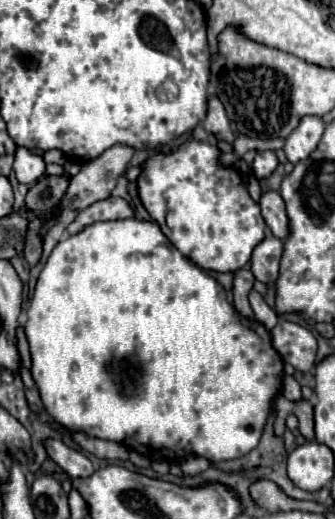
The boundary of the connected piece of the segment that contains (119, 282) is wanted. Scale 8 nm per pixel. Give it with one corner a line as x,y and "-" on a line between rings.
120,219
120,221
98,221
88,225
84,231
70,235
66,241
60,241
50,253
36,289
28,307
28,323
26,337
30,345
32,357
32,379
38,387
40,399
48,415
68,427
70,431
86,433
88,437
116,441
120,445
130,447
132,451
158,461
166,459
170,463
180,463
190,455
200,455
210,463
228,461
250,453
264,431
266,419
274,407
274,399
282,393
282,377
284,377
284,361
274,351
270,331
262,327
258,321
242,317
226,299
224,287
192,261
188,261
160,231
156,223
140,221
140,219

